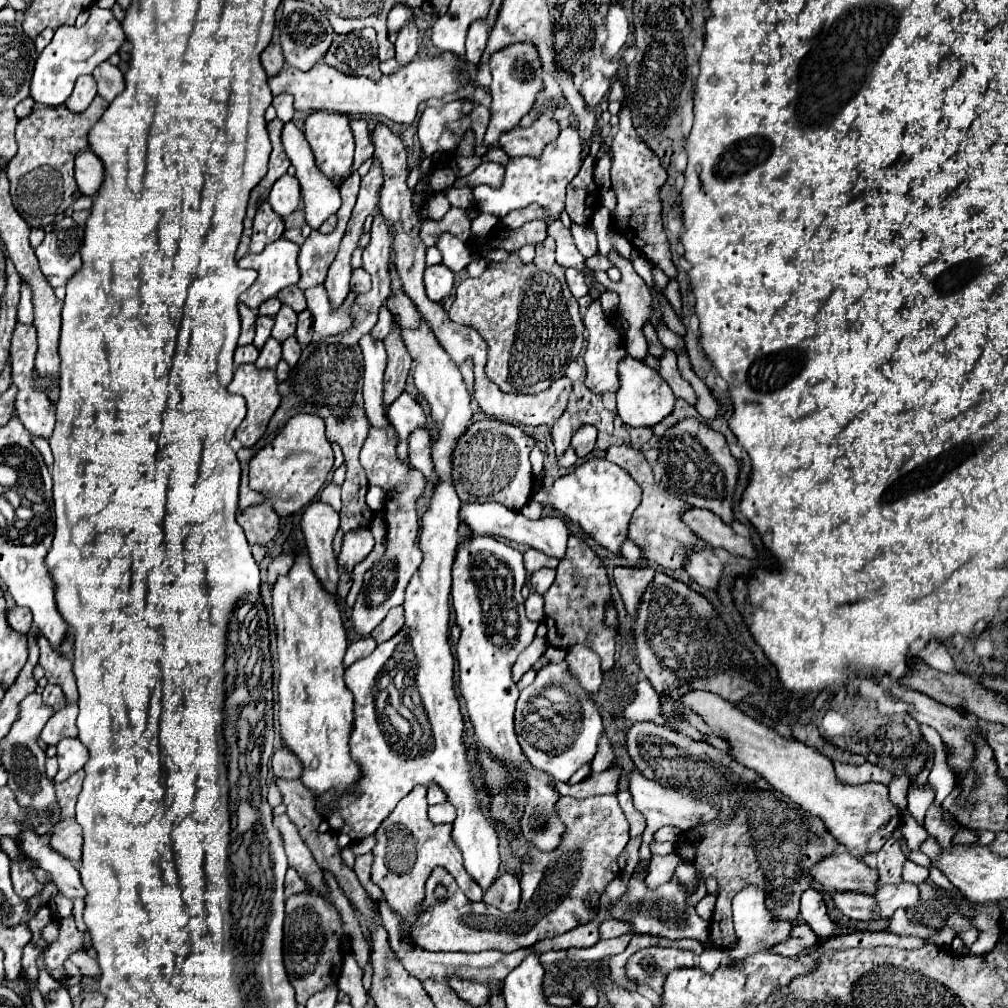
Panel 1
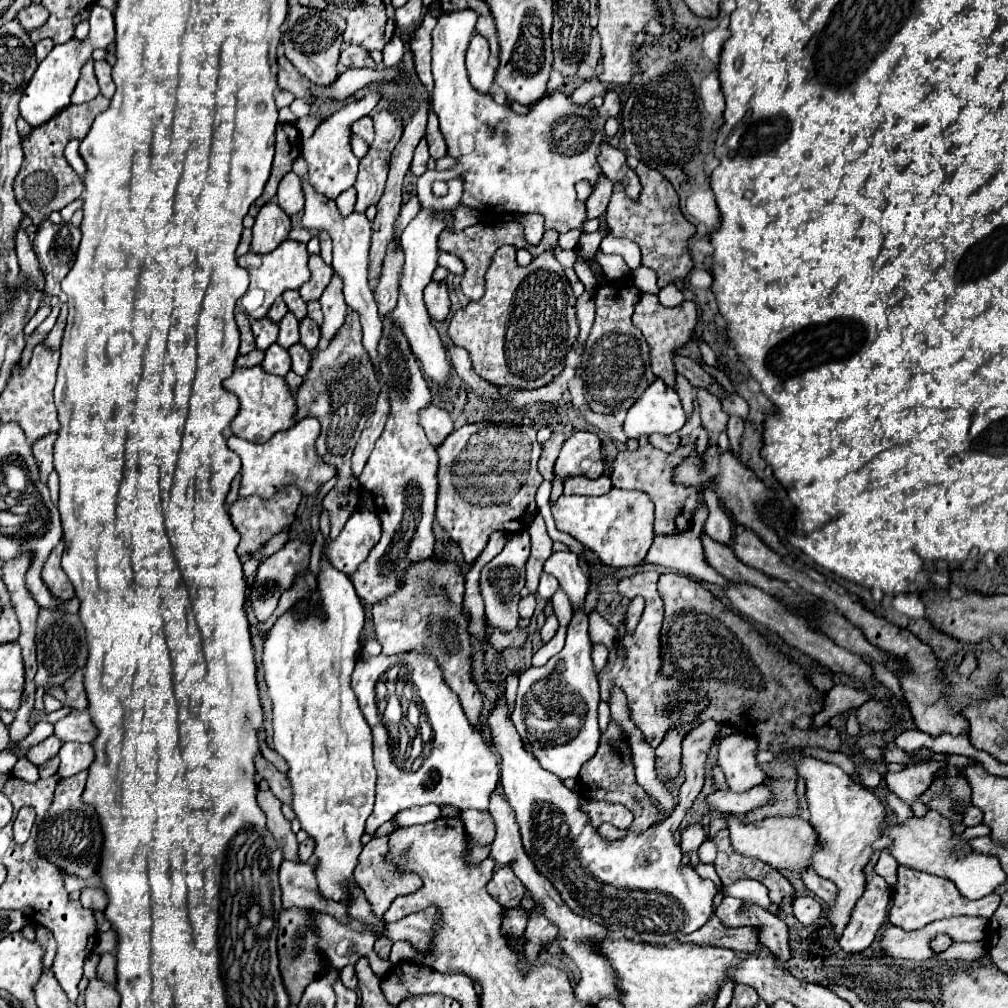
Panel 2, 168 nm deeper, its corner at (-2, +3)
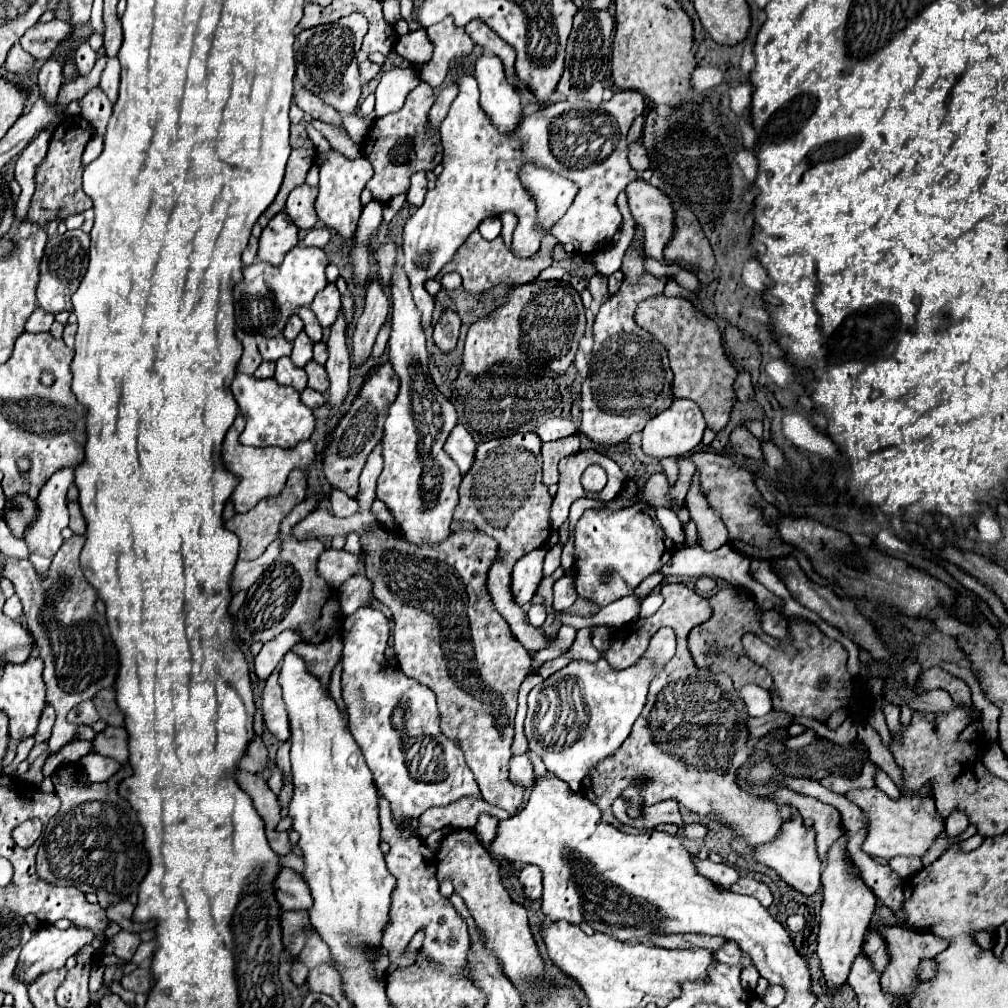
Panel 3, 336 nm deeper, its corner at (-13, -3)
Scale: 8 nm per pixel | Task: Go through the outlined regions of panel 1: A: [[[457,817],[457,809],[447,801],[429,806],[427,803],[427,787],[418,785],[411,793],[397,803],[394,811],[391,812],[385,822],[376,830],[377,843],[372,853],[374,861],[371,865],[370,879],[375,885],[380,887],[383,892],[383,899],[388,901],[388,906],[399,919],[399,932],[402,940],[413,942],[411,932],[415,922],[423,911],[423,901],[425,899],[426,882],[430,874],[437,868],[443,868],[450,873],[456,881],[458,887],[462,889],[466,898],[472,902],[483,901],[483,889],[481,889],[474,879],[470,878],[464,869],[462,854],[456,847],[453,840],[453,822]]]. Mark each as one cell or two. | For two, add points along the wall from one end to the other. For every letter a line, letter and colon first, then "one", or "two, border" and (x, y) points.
A: two, border (429, 806), (427, 816), (435, 824), (446, 822), (452, 824)

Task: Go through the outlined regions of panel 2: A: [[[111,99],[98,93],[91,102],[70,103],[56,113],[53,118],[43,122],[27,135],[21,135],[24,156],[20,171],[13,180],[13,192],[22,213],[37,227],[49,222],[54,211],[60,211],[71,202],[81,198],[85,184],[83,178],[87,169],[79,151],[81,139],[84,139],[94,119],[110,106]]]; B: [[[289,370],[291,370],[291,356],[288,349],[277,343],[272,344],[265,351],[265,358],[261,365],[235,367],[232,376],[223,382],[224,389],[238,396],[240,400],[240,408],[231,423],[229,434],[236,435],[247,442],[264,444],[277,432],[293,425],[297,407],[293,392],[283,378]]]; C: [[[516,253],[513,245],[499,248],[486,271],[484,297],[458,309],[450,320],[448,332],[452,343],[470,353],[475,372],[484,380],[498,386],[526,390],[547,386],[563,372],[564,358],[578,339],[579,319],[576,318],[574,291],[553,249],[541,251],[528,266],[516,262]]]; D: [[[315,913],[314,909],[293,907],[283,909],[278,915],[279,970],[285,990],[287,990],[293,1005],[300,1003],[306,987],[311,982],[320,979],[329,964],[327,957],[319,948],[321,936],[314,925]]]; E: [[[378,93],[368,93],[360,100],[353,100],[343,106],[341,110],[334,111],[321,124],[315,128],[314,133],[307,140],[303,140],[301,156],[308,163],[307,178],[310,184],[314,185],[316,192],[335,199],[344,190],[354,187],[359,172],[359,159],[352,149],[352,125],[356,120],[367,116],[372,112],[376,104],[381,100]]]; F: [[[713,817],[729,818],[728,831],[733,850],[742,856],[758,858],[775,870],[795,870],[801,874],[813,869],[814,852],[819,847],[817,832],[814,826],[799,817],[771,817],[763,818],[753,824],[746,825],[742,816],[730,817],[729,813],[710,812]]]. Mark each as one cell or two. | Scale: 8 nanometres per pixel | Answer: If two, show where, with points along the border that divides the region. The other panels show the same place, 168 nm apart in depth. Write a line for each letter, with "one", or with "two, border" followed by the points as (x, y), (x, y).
A: two, border (80, 139), (73, 138), (64, 147), (64, 156), (75, 173), (82, 179)
B: two, border (260, 367), (271, 373), (282, 377)
C: one
D: one
E: one
F: one

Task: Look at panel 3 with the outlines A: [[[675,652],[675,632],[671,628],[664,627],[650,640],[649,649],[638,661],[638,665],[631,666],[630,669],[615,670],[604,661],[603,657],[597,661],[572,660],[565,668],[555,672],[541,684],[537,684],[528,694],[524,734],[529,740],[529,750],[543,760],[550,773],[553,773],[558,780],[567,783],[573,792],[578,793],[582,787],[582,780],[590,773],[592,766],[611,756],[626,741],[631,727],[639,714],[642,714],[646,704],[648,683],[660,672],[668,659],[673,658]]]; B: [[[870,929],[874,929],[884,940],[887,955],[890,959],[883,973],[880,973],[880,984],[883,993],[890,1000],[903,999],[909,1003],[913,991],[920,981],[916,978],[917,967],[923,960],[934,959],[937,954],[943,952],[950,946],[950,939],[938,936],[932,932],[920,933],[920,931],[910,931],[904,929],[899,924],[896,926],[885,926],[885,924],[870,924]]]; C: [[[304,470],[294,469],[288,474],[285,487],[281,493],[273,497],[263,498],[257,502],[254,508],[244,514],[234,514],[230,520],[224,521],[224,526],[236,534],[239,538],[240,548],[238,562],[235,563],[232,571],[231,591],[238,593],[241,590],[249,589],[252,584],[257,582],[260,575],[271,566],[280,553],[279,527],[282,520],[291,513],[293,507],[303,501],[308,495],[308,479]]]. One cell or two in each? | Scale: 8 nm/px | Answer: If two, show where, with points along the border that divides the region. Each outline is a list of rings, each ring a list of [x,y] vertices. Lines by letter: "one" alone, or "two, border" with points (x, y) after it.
A: one
B: one
C: two, border (278, 538), (257, 557), (250, 560), (238, 559)

